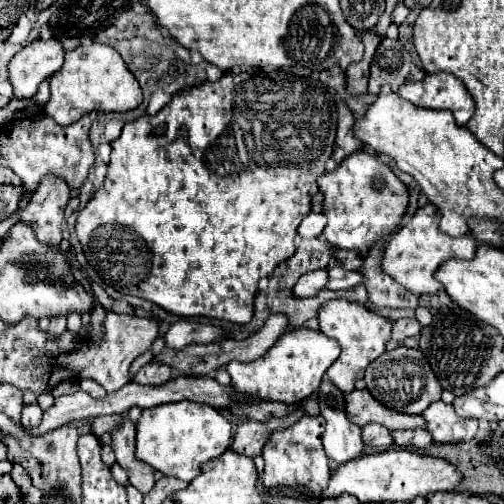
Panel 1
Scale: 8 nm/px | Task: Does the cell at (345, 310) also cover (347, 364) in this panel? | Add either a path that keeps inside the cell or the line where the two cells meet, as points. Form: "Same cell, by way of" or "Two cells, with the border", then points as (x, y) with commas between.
Same cell, by way of (345, 339)

